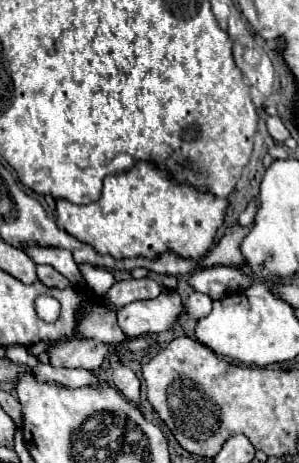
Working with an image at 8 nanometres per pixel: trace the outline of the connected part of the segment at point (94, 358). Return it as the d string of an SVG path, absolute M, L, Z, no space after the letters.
M69 340L49 348L49 358L55 368L85 368L97 370L107 356L107 344L93 340Z

